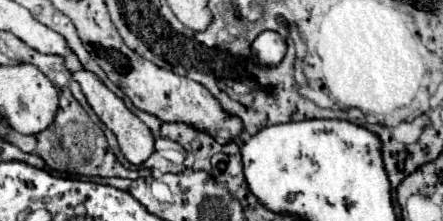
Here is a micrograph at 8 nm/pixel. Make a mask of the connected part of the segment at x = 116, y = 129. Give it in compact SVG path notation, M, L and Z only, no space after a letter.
M68 69L72 73L72 79L78 81L88 105L92 107L92 111L98 115L98 119L116 135L120 151L124 153L124 157L134 163L134 165L142 165L154 151L154 137L150 135L150 129L124 105L124 101L120 97L116 97L92 71L86 69Z

